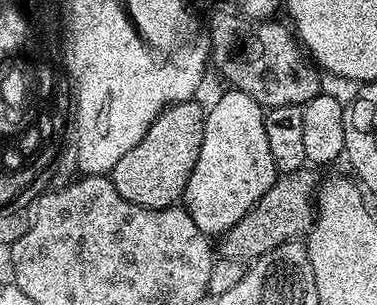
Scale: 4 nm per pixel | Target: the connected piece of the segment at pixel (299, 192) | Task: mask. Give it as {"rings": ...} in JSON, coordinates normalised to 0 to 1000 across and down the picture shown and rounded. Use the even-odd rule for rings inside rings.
{"rings":[[[806,548],[732,577],[729,593],[692,639],[692,652],[607,757],[586,767],[576,790],[576,816],[589,839],[637,849],[674,849],[724,823],[759,790],[801,780],[828,744],[830,662],[838,656],[841,584],[838,557]]]}

